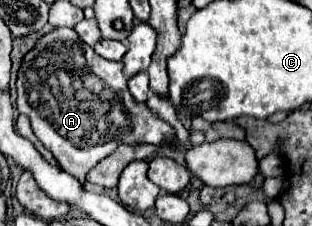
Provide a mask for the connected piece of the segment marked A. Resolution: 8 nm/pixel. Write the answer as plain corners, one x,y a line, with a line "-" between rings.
62,27
54,29
38,39
38,43
28,51
22,59
16,79
18,101
16,107
20,113
30,117
32,129
36,137
50,149
60,163
60,167
68,173
74,173
82,183
86,181
86,173
104,157
108,157
118,145
128,143
154,143
158,145
162,139
176,139
174,129
160,121
146,103
136,103
126,87
126,75
122,71
122,61
104,61
104,57
96,55
90,45
84,45
74,29

